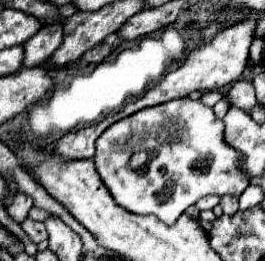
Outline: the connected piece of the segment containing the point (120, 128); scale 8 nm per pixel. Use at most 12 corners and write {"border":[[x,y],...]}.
{"border":[[189,97],[97,139],[113,199],[173,225],[249,177],[223,121]]}

